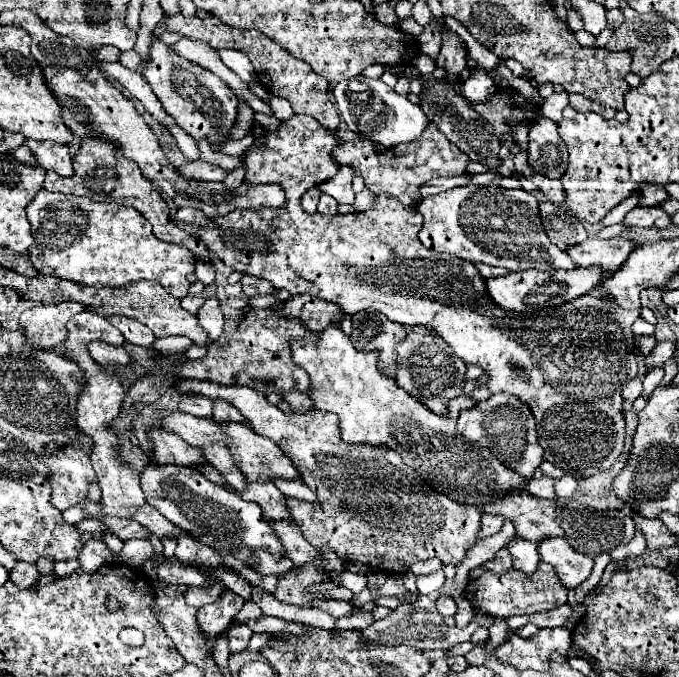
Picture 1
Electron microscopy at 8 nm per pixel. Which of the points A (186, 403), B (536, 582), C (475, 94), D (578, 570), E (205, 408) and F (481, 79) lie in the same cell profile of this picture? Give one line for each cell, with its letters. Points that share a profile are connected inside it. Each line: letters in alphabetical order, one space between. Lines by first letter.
A E
B
C F
D

